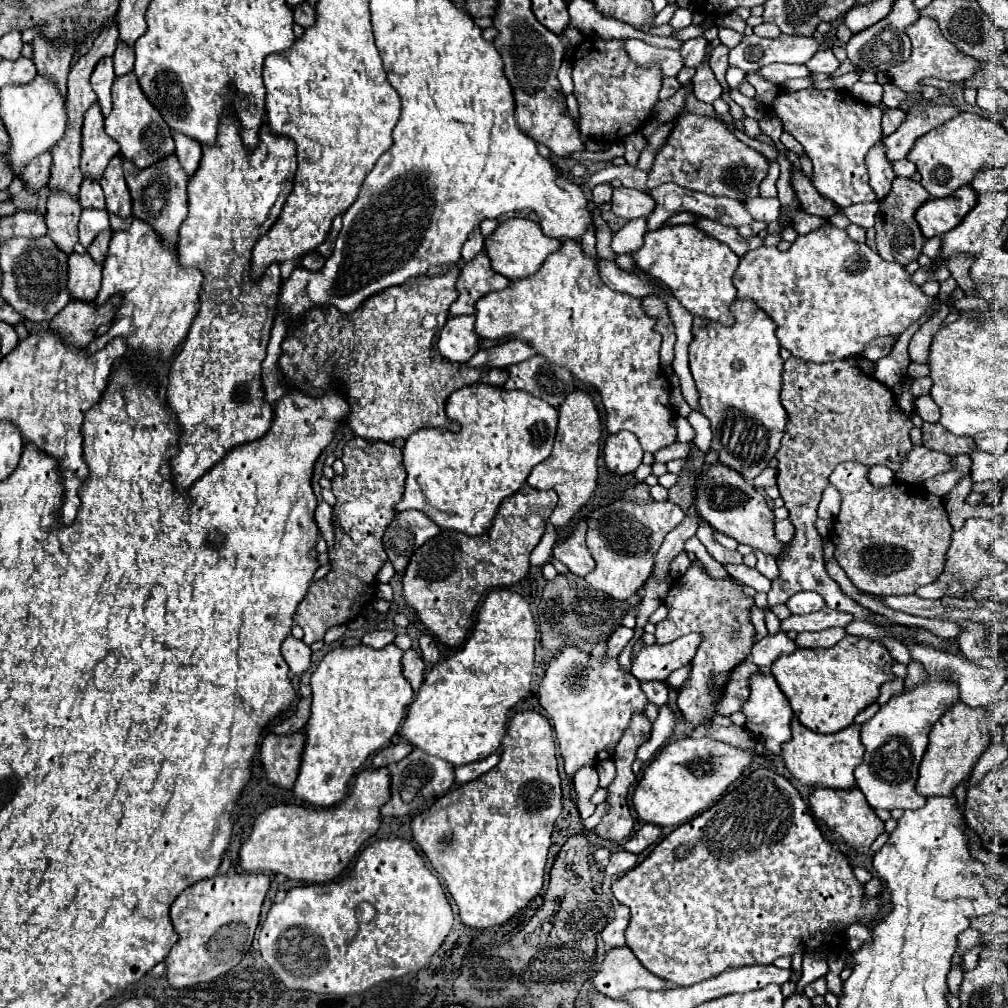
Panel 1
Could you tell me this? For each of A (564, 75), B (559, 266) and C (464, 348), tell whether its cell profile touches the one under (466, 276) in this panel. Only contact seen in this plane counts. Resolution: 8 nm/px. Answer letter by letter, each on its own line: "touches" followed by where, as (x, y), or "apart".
A: apart
B: touches (488, 293)
C: touches (461, 315)

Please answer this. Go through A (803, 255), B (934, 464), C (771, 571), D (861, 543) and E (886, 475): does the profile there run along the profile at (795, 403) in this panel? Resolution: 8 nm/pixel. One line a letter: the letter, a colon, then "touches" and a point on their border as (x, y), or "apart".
A: touches (818, 362)
B: touches (903, 459)
C: touches (778, 570)
D: touches (846, 461)
E: touches (883, 465)

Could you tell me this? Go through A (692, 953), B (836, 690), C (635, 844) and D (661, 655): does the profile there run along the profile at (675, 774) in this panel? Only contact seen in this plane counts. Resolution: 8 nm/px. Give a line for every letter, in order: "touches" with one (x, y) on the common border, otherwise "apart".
A: touches (703, 811)
B: apart
C: touches (654, 824)
D: apart

